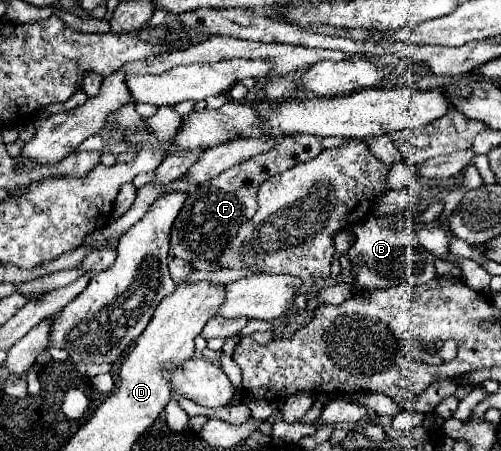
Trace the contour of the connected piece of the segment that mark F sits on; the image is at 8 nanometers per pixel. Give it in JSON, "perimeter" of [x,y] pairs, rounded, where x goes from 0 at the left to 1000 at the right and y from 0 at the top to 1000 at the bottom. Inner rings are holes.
{"perimeter":[[[573,302],[545,328],[545,337],[533,337],[529,346],[509,346],[505,355],[493,355],[489,364],[477,364],[473,373],[457,373],[429,390],[425,399],[397,408],[377,439],[369,443],[349,501],[341,506],[341,545],[337,568],[365,572],[373,581],[381,576],[417,576],[425,581],[445,550],[473,523],[485,492],[493,492],[513,470],[513,421],[525,399],[537,399],[553,381],[569,381],[601,359],[625,355],[645,333],[641,310],[629,302]]]}

